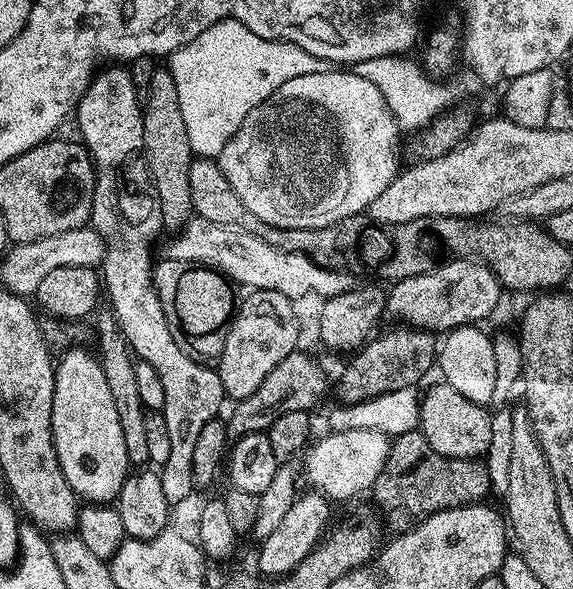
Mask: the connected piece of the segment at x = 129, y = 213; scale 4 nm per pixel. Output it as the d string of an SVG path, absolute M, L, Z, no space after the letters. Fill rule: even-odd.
M103 67L90 81L76 109L78 132L82 135L80 140L90 153L94 166L94 193L89 227L95 228L106 241L106 256L100 265L100 280L104 285L105 299L106 296L110 299L109 311L114 313L114 321L130 343L131 353L138 360L148 362L148 366L152 366L152 370L160 374L160 382L164 386L164 406L161 413L168 430L168 443L172 447L169 448L168 462L160 465L160 475L164 486L164 498L168 498L171 506L178 506L189 498L190 492L195 491L192 453L196 451L196 437L200 435L200 430L204 430L204 426L208 426L210 420L219 415L222 400L227 399L227 394L217 371L209 363L188 358L188 354L184 354L184 350L176 346L172 330L168 330L168 318L164 318L164 306L160 306L160 298L154 289L154 264L152 259L150 260L150 243L157 238L158 232L163 231L163 226L160 202L154 196L150 171L146 169L146 157L142 154L144 122L140 89L132 82L129 67L106 67Z

